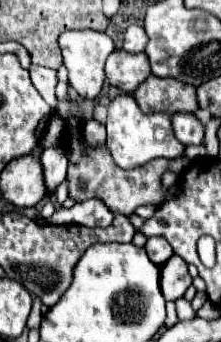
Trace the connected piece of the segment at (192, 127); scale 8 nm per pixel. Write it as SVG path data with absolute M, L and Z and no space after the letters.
M182 112L174 114L172 116L172 126L174 126L176 138L184 146L202 144L202 140L204 140L204 126L194 114L182 114Z

